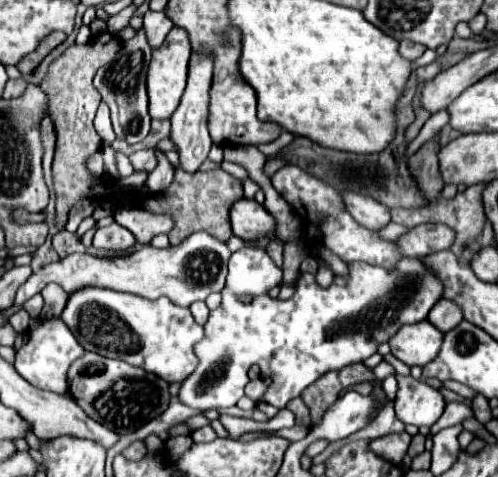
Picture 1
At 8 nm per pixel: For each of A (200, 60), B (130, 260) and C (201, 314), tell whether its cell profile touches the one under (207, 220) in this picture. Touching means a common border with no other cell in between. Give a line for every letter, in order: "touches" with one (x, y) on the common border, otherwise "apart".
A: touches (187, 171)
B: touches (201, 231)
C: apart

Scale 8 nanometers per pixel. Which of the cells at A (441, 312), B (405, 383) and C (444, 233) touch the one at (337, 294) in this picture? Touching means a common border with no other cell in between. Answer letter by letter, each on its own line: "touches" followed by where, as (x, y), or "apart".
A: touches (433, 306)
B: apart
C: touches (412, 257)

